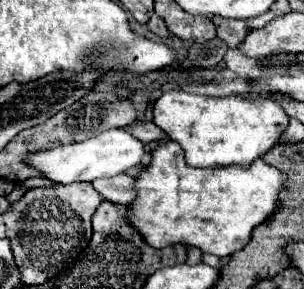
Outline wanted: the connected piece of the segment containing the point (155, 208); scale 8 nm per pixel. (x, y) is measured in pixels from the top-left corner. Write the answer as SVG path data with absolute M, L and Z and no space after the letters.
M168 141L152 151L150 165L146 165L136 177L136 199L128 205L128 223L132 223L136 231L142 231L144 239L148 239L148 245L156 249L182 243L198 247L204 253L228 257L234 251L240 251L248 243L252 229L264 223L264 219L268 219L274 213L284 179L284 173L264 163L262 159L256 159L252 167L188 167L184 163L182 147L176 141Z

